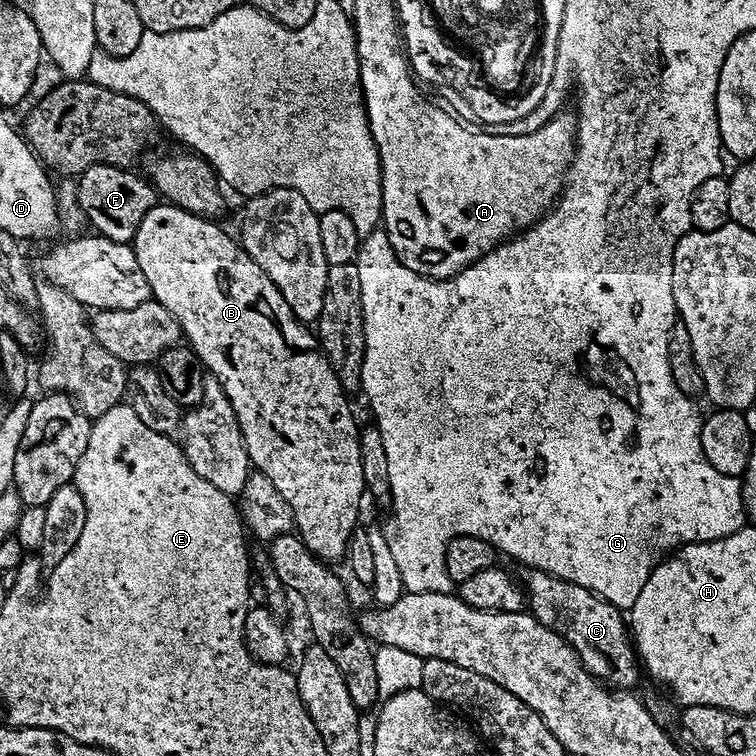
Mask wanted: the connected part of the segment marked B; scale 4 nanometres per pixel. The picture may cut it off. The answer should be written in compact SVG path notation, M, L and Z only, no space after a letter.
M160 202L155 208L150 209L146 218L142 218L131 245L136 252L138 266L142 266L142 274L146 274L146 282L150 284L152 299L166 306L170 314L174 314L174 318L180 323L180 331L187 346L196 353L203 367L216 375L215 383L226 394L230 406L234 406L234 414L248 451L251 467L257 472L266 474L266 478L274 482L274 490L278 490L278 494L282 494L282 498L290 506L295 535L299 536L301 542L320 561L343 561L348 551L350 538L358 528L356 519L360 516L360 495L365 495L366 492L366 485L362 478L362 458L360 457L360 428L355 418L352 417L351 410L348 409L349 397L344 387L338 382L330 362L320 351L317 337L300 323L300 319L292 313L290 306L286 306L286 298L282 298L278 286L274 286L274 282L270 282L270 278L264 276L260 267L250 258L247 250L233 237L232 240L211 219L182 210L177 204Z

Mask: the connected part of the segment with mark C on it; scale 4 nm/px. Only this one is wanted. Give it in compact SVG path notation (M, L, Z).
M528 570L523 573L522 584L526 589L526 604L532 616L542 626L554 630L578 654L582 666L591 676L601 682L607 682L613 689L628 690L636 680L636 668L638 669L638 657L635 647L630 643L630 628L622 617L621 609L616 608L610 602L606 602L601 596L594 595L590 590L578 586L574 582L566 582L562 578L552 576L548 572Z

